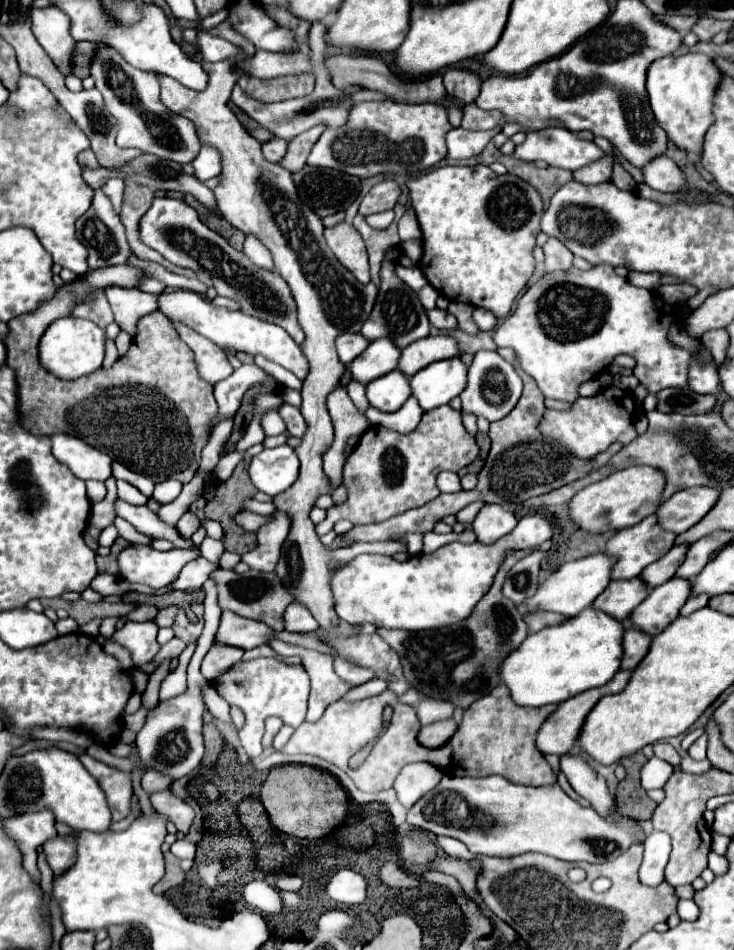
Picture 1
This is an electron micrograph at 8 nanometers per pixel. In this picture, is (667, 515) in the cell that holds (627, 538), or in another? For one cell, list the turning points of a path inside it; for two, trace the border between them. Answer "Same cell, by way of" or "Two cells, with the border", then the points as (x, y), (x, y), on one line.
Two cells, with the border (655, 514), (655, 516), (657, 516), (657, 524), (659, 524), (661, 528), (665, 528), (666, 531), (671, 531), (676, 534)

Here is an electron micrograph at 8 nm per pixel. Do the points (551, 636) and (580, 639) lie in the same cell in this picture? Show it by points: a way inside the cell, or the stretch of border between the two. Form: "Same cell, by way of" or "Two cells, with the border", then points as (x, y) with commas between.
Same cell, by way of (566, 638)

